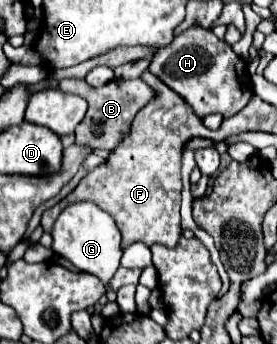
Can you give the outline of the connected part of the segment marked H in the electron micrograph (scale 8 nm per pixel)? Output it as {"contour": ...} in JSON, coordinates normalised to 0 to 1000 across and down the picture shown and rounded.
{"contour":[[[682,76],[668,93],[625,110],[625,128],[581,140],[552,163],[538,209],[552,209],[617,262],[632,262],[718,343],[740,343],[769,326],[827,343],[856,331],[913,279],[906,233],[877,174],[856,169],[812,116],[783,110],[762,87],[726,76]]]}

